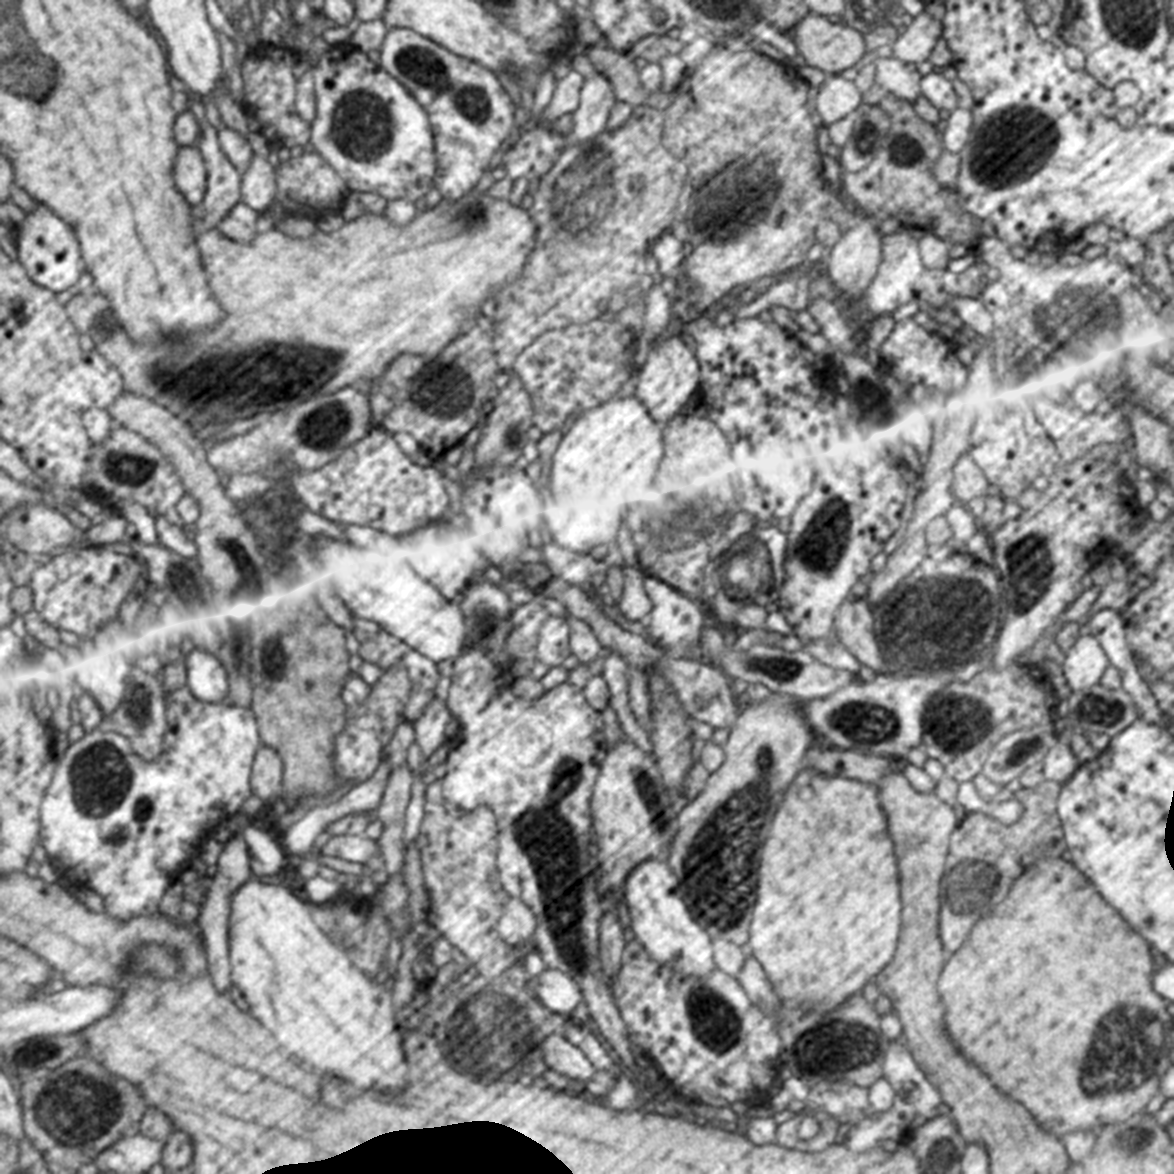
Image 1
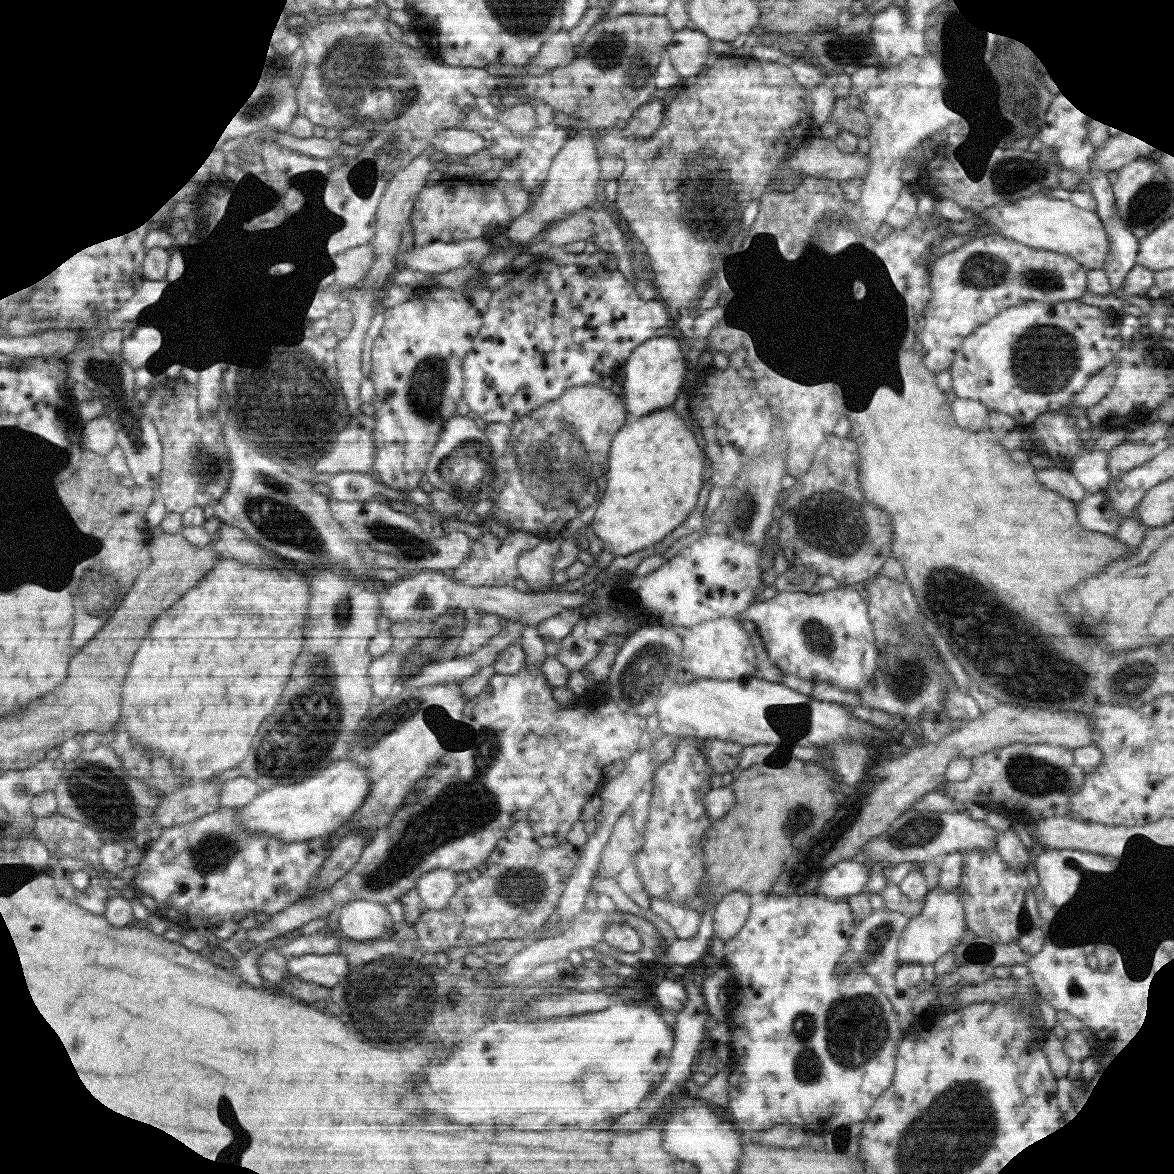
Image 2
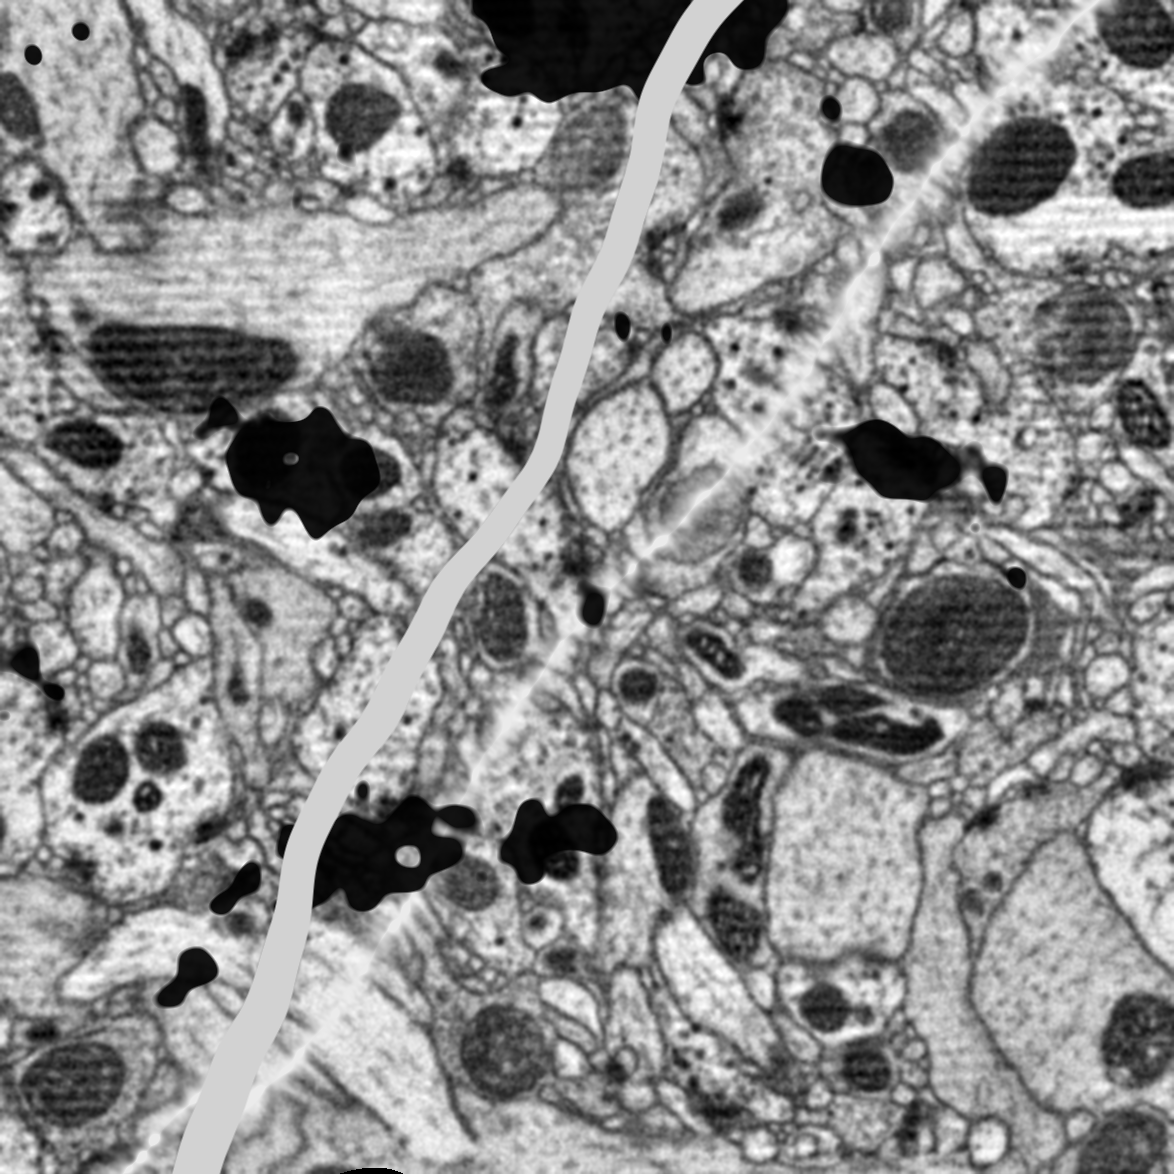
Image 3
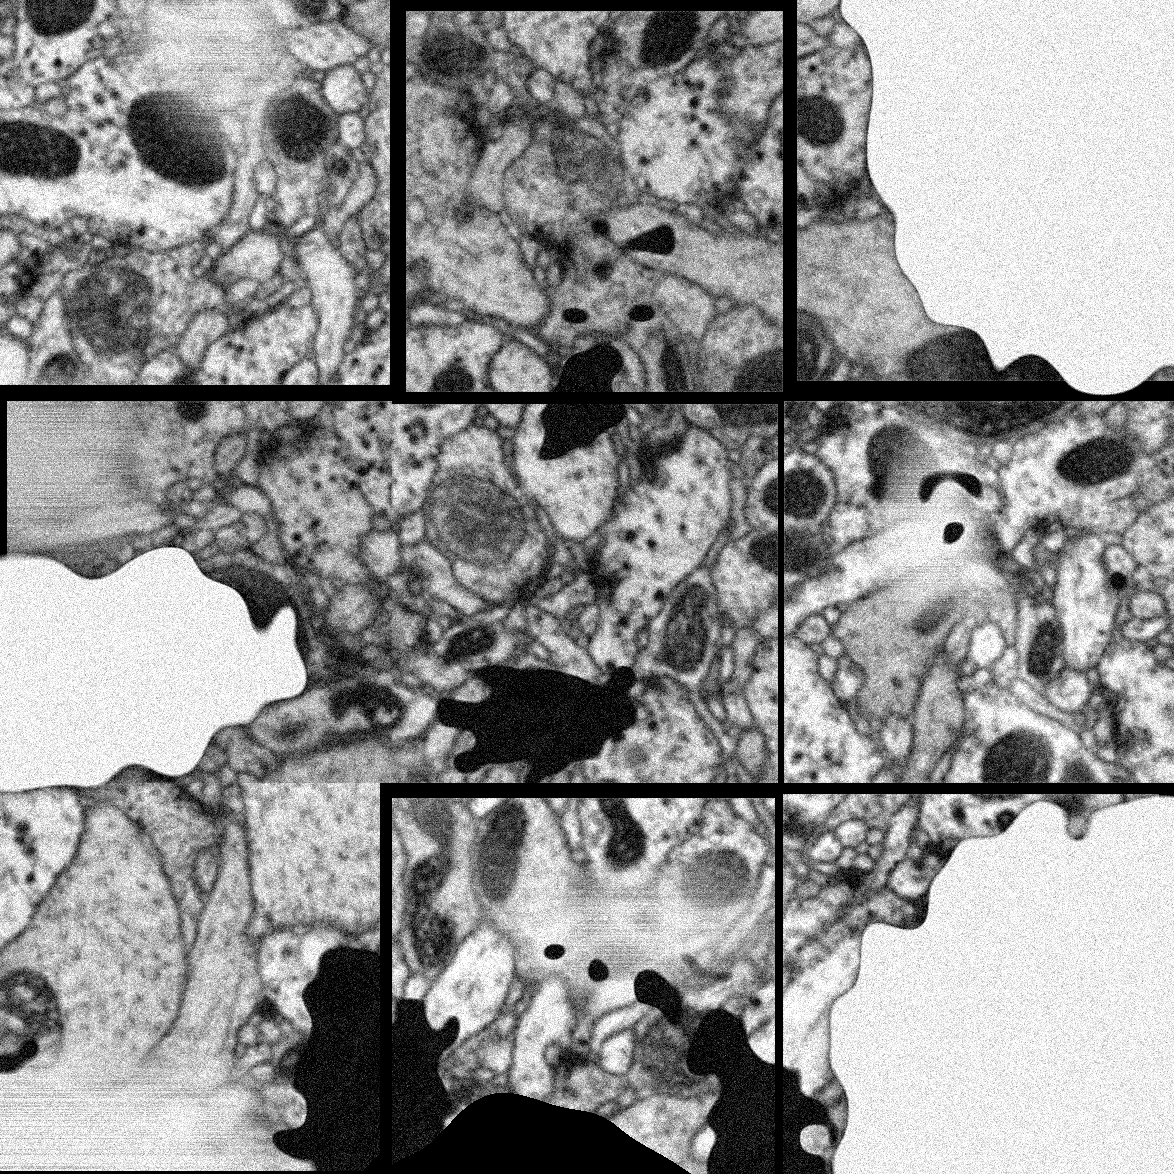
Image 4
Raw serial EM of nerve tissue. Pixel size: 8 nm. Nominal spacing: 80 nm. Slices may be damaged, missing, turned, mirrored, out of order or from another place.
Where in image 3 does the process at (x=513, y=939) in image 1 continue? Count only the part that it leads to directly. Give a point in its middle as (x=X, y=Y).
(x=541, y=925)

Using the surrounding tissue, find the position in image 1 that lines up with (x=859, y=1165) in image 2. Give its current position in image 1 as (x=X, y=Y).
(x=14, y=885)

